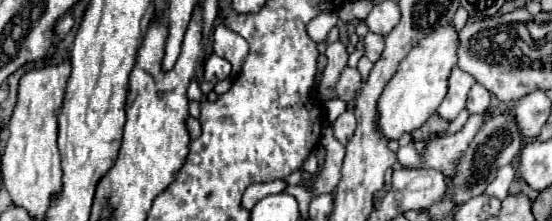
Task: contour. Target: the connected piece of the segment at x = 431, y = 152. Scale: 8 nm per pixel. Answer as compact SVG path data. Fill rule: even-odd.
M489 109L483 114L470 115L464 127L456 134L441 137L426 146L424 156L418 156L412 144L402 146L398 150L398 162L402 166L410 168L436 168L446 178L452 178L458 168L458 160L466 152L470 142L473 140L479 128L483 125L484 119L491 114Z

